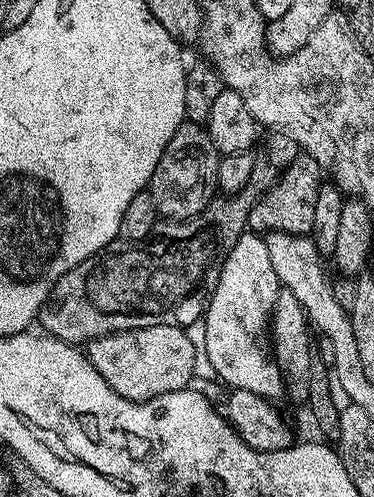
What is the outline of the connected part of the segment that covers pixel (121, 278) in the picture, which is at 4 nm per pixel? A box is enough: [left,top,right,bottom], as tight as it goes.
[38,131,302,346]

